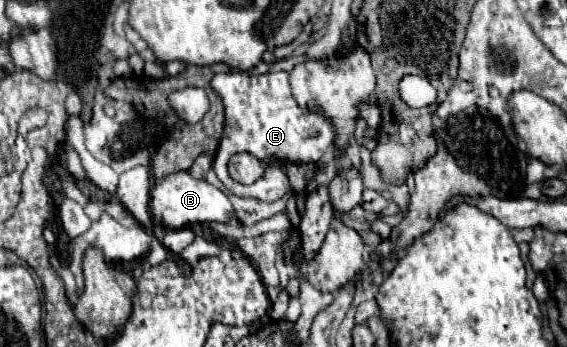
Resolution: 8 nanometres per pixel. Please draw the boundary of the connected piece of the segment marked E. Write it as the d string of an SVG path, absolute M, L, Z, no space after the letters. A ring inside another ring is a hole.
M228 72L216 74L210 82L210 88L220 94L224 104L224 132L220 138L218 152L214 156L214 172L220 182L240 198L258 198L272 202L290 192L290 182L278 160L296 160L296 164L318 162L324 150L330 146L336 126L328 116L316 110L304 110L296 104L296 98L290 92L288 72L270 72L270 74L248 74L248 72ZM250 152L258 160L274 160L266 166L260 180L250 186L234 182L228 174L228 160L232 154Z

